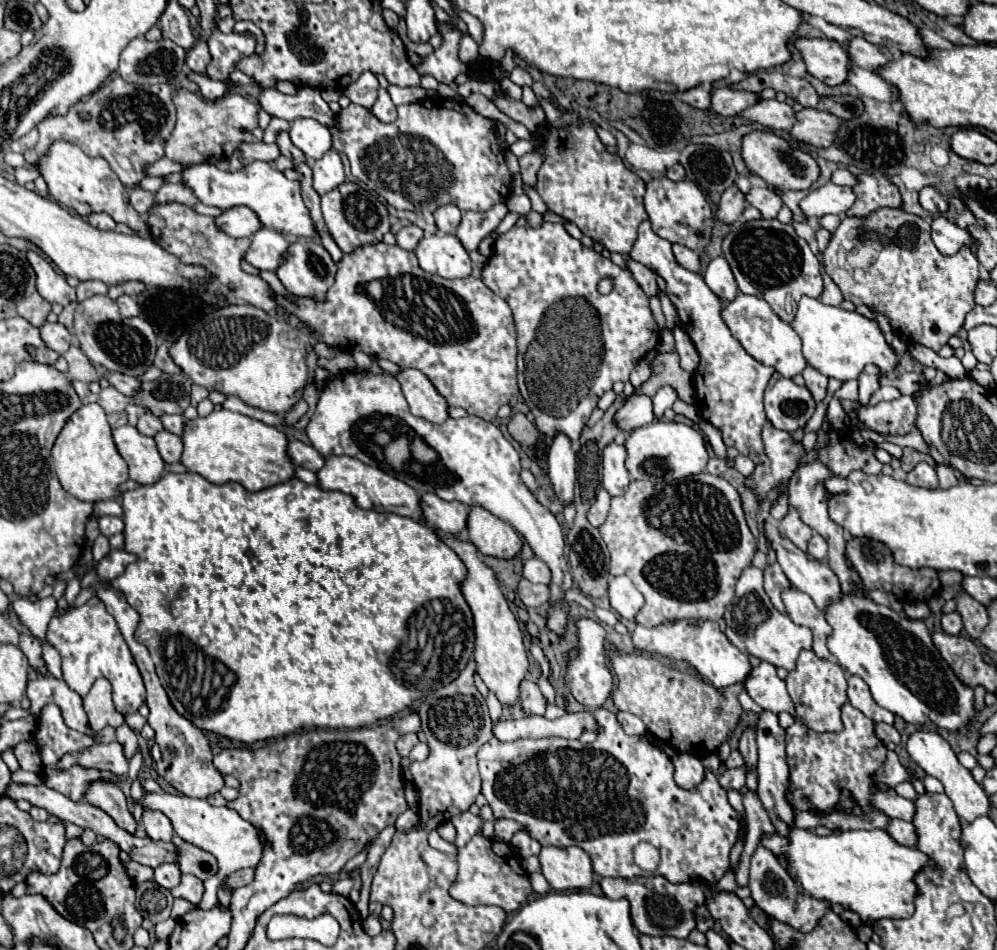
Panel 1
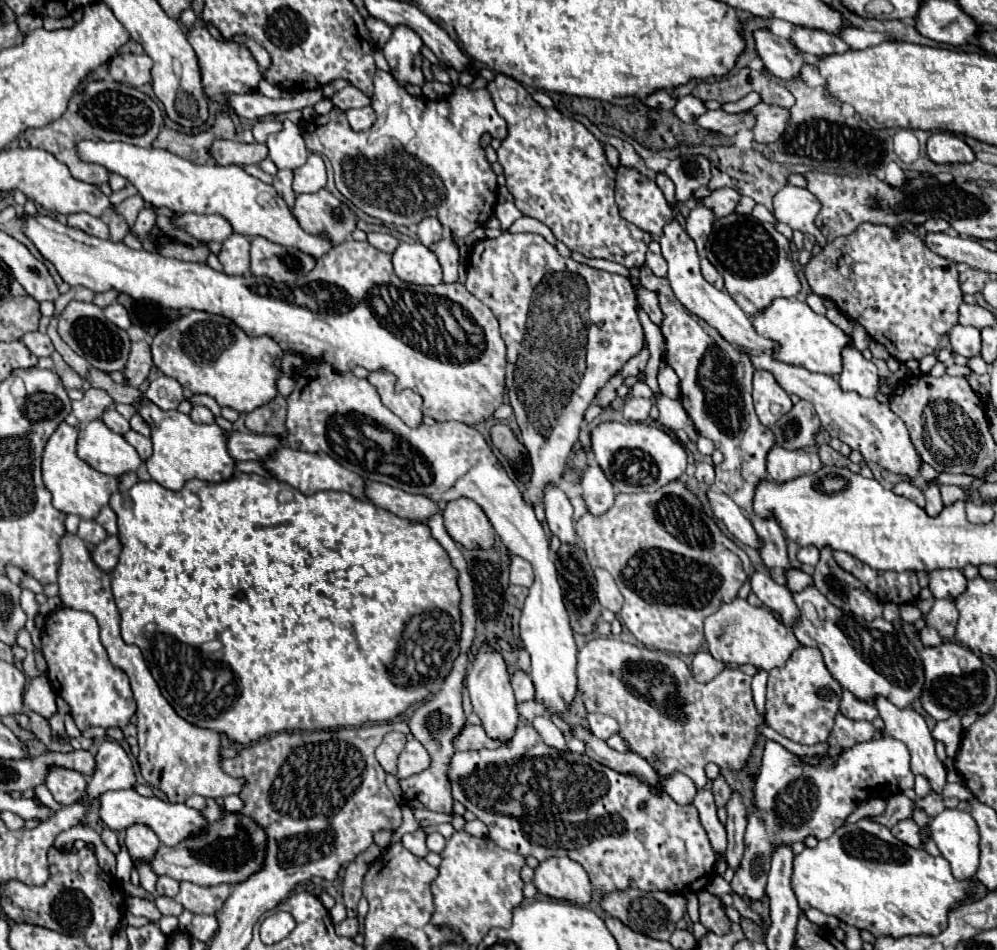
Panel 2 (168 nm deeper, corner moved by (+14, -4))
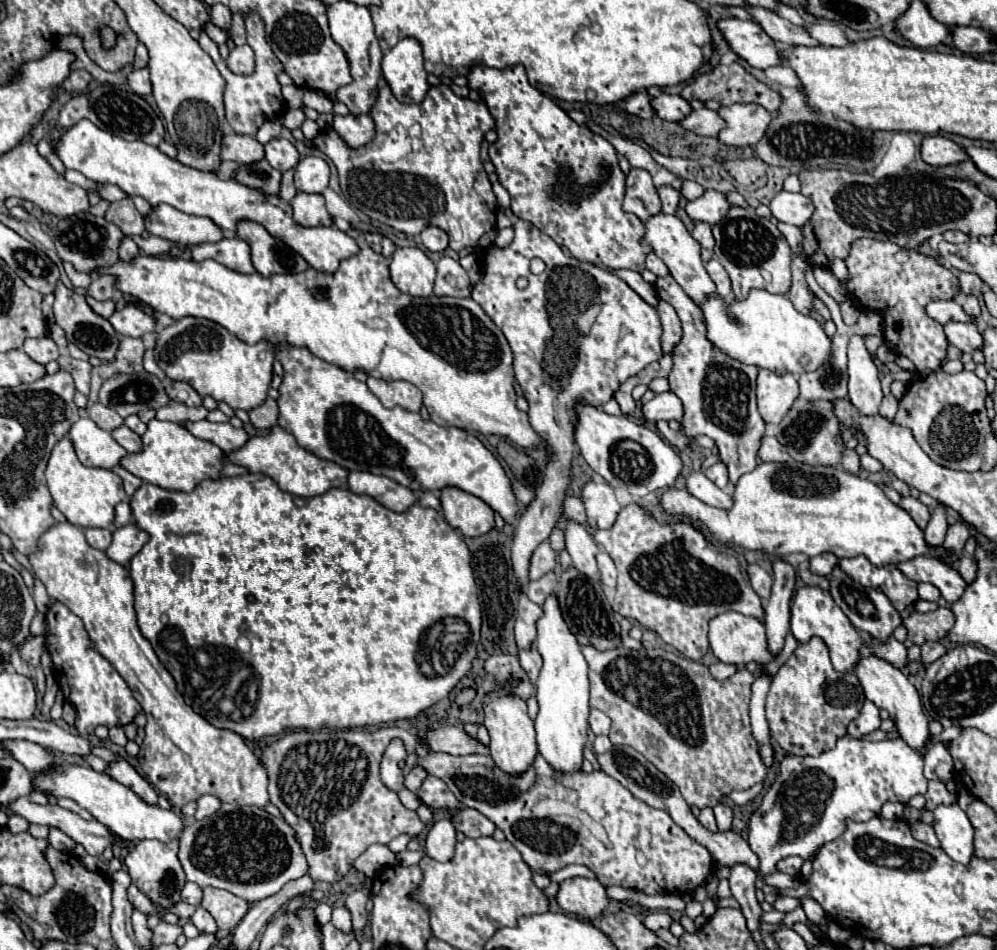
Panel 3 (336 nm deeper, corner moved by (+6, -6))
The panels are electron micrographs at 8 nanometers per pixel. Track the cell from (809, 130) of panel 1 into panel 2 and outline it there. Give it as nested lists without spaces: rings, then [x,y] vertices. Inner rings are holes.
[[[756,104],[746,114],[752,114],[756,118],[756,126],[752,128],[756,142],[774,142],[778,136],[786,130],[786,108],[768,106],[768,104]]]

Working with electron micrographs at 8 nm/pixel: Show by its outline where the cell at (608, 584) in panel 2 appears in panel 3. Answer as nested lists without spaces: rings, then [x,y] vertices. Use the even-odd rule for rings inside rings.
[[[600,552],[596,556],[598,560],[598,570],[600,570],[600,582],[606,586],[606,588],[616,588],[616,576],[618,576],[618,570],[612,562],[612,558],[606,554],[606,552]]]

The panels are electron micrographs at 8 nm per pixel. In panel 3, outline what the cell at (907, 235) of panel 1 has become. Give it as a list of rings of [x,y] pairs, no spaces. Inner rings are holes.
[[[858,238],[852,242],[850,256],[846,258],[846,268],[848,268],[848,280],[842,282],[844,288],[854,298],[858,308],[878,310],[882,314],[886,344],[892,350],[896,350],[900,356],[910,358],[916,366],[916,372],[922,372],[926,368],[938,370],[946,358],[948,342],[946,342],[944,326],[934,322],[934,318],[930,318],[926,314],[926,306],[936,300],[956,298],[958,296],[958,278],[932,256],[926,256],[918,250],[902,250],[900,246],[896,246],[892,242],[882,242],[882,240],[874,240],[874,238]]]

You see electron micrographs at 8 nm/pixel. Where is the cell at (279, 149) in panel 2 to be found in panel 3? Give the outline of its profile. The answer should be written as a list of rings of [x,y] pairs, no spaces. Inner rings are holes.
[[[274,138],[266,144],[266,160],[280,172],[294,168],[300,162],[296,146],[284,138]]]

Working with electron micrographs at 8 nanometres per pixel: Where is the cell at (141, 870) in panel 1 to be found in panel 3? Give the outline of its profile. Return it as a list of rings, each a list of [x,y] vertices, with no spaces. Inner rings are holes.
[[[142,840],[124,858],[130,878],[138,886],[138,890],[144,892],[152,902],[158,902],[162,908],[170,908],[174,902],[180,900],[180,890],[186,882],[176,854],[178,854],[178,840],[172,840],[172,842]]]

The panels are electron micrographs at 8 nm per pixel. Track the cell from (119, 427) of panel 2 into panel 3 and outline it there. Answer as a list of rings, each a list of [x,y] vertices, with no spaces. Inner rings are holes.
[[[94,404],[90,408],[86,408],[86,414],[104,430],[116,430],[118,426],[124,424],[124,418],[116,412],[116,410],[110,410],[108,406],[102,406],[102,404]]]

